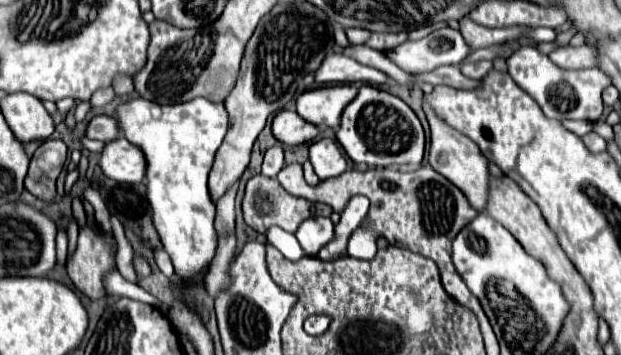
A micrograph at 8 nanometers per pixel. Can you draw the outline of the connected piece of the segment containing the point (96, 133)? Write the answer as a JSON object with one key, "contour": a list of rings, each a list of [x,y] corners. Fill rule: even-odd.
{"contour":[[[94,116],[88,122],[86,128],[86,138],[90,140],[100,140],[100,142],[110,142],[118,138],[118,124],[110,116]]]}

